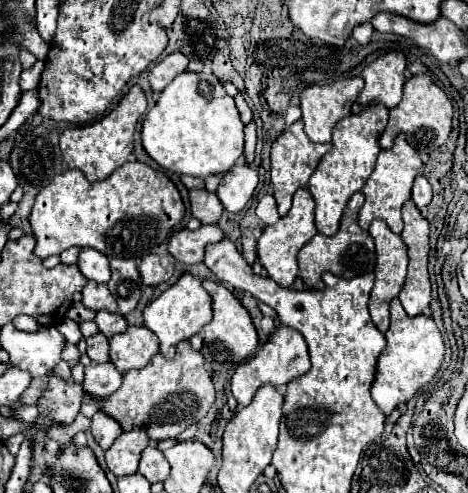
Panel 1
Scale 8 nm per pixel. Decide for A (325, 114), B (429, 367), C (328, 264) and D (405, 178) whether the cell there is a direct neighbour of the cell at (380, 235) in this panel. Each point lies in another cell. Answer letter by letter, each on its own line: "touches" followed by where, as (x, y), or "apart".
A: apart
B: touches (389, 313)
C: touches (374, 248)
D: touches (386, 224)

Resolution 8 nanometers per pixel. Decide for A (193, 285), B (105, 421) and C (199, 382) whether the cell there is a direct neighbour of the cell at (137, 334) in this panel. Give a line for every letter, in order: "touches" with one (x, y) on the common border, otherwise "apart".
A: touches (154, 334)
B: apart
C: touches (143, 366)

